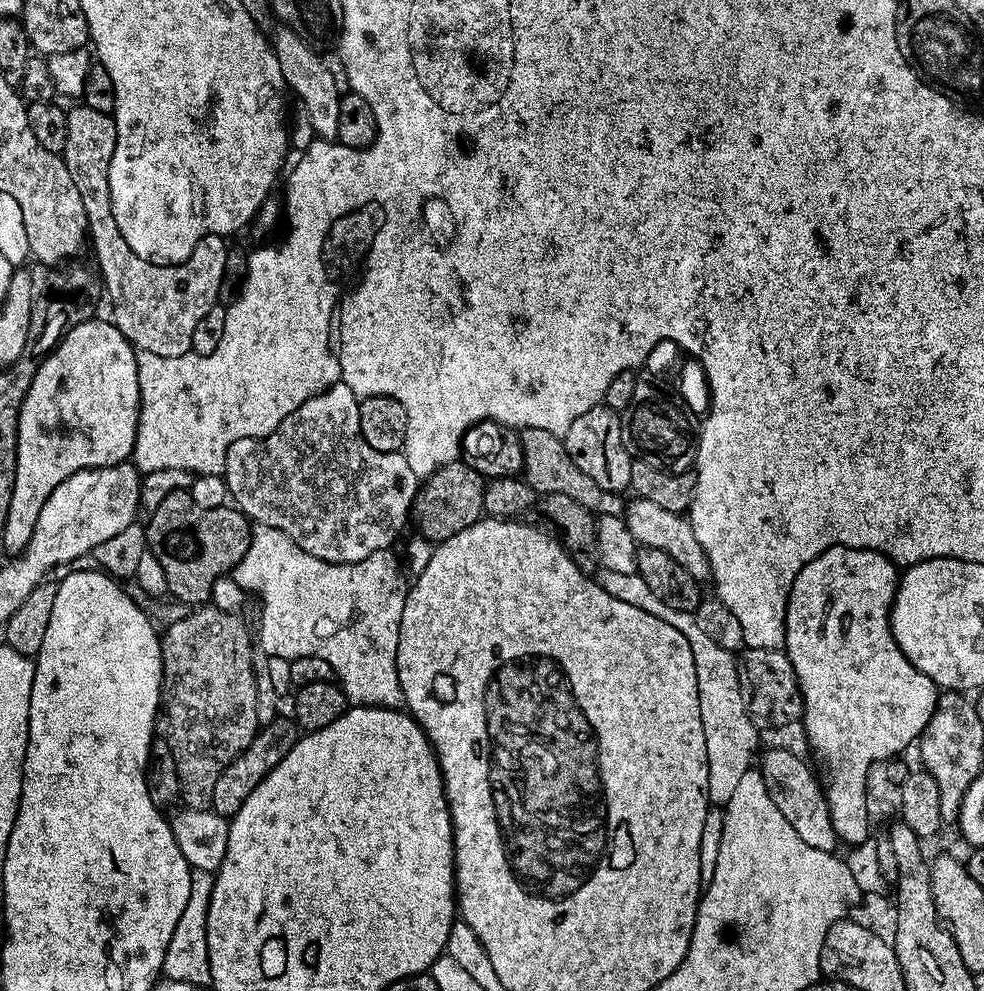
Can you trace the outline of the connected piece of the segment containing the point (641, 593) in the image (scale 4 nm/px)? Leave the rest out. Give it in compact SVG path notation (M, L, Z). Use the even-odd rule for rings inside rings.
M616 578L611 582L613 584L610 584L610 591L614 598L622 598L622 602L630 602L630 606L638 606L642 610L646 610L646 614L654 614L654 618L662 618L662 622L670 622L670 626L674 626L674 630L678 630L686 638L686 642L690 642L690 650L694 653L694 674L698 674L698 710L702 718L702 734L706 734L708 803L712 806L728 804L735 788L738 787L738 781L742 778L742 774L746 774L750 770L748 762L752 754L752 747L756 744L756 735L758 735L756 725L748 716L748 707L744 705L734 652L728 648L723 648L695 620L697 617L693 613L674 610L674 606L666 606L666 602L662 602L662 598L658 598L654 594L654 590L650 590L650 586L646 586L646 582L642 582L639 578Z

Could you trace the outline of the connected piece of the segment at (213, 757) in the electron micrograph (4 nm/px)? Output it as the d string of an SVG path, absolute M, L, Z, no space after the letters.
M200 606L189 612L192 613L174 621L160 636L164 677L160 683L158 736L174 758L183 803L189 808L211 809L211 795L214 794L218 776L250 746L261 727L256 709L256 679L252 669L254 640L248 637L247 626L232 610Z

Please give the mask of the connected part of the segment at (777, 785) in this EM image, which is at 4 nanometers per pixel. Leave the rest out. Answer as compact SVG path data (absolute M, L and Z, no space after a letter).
M772 748L761 758L758 771L766 782L770 798L774 798L774 806L778 806L778 810L786 814L786 822L798 830L798 838L802 838L806 846L814 846L814 850L833 851L838 841L828 813L828 802L823 791L816 792L816 784L812 781L807 762L788 748Z

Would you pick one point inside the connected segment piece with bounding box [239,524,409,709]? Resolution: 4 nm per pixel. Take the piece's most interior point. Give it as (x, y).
(351, 613)

